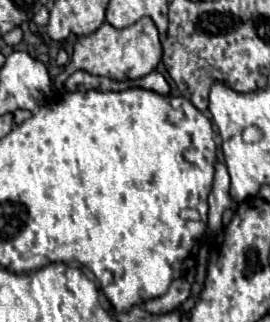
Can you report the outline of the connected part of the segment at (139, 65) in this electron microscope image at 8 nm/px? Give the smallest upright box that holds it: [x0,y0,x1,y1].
[66,18,162,80]

